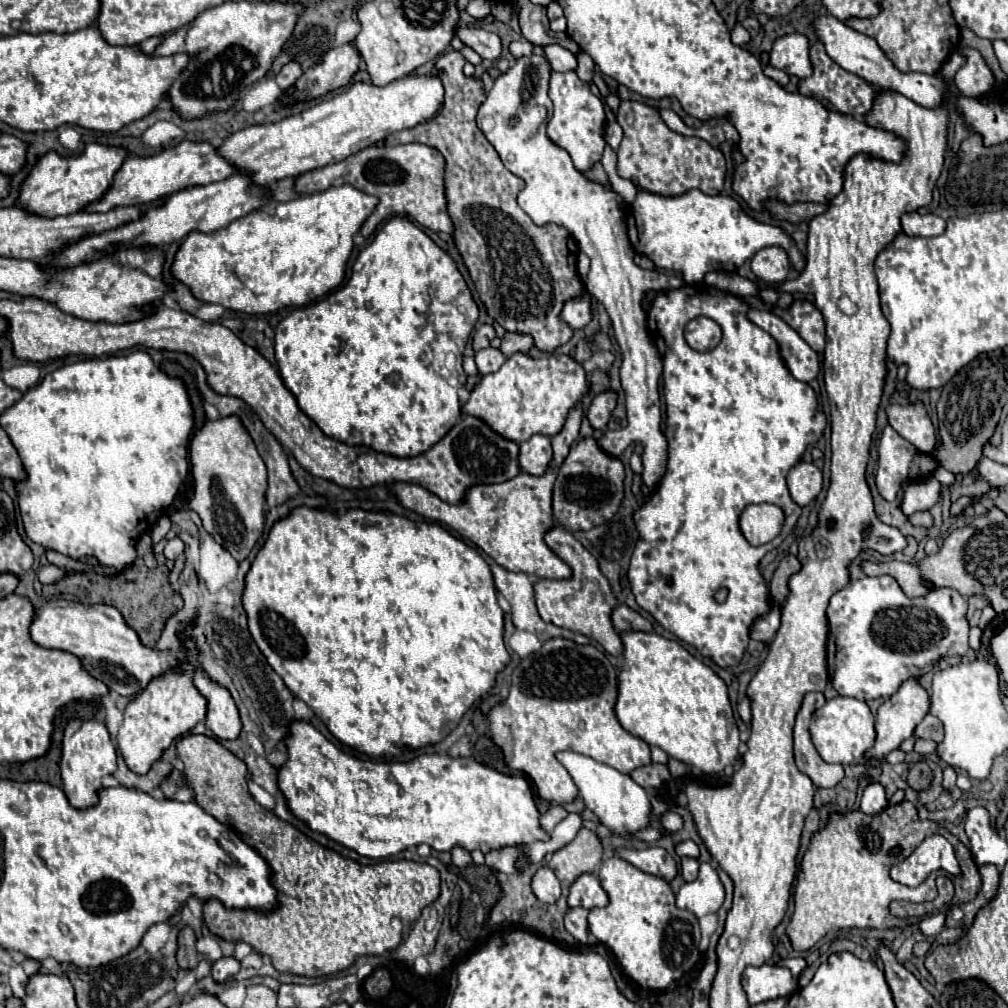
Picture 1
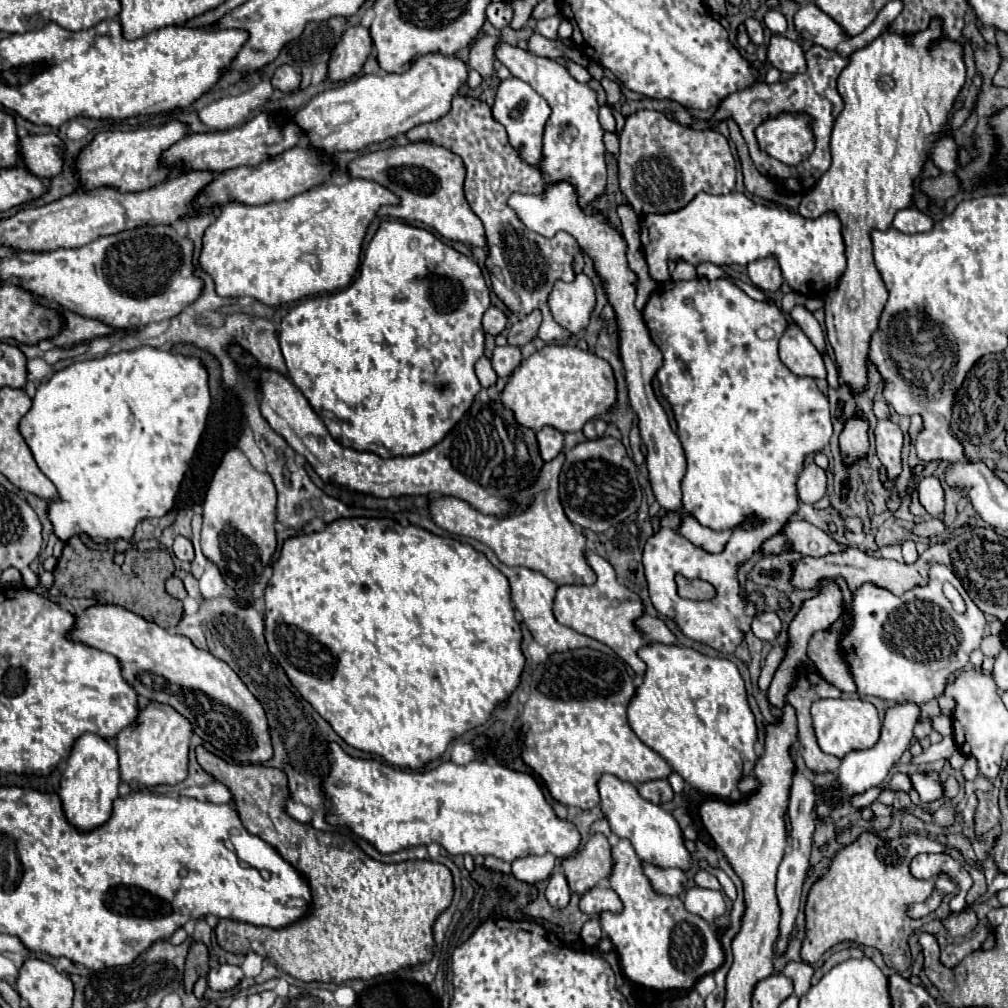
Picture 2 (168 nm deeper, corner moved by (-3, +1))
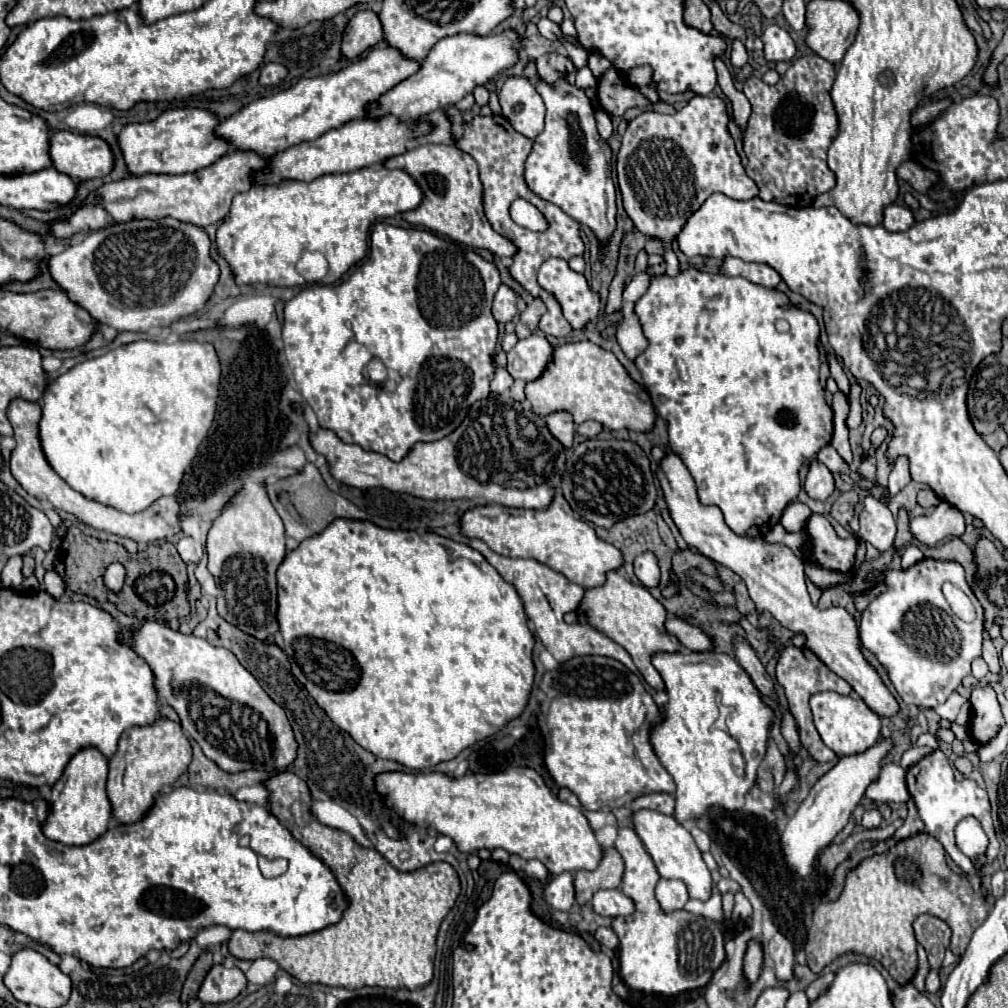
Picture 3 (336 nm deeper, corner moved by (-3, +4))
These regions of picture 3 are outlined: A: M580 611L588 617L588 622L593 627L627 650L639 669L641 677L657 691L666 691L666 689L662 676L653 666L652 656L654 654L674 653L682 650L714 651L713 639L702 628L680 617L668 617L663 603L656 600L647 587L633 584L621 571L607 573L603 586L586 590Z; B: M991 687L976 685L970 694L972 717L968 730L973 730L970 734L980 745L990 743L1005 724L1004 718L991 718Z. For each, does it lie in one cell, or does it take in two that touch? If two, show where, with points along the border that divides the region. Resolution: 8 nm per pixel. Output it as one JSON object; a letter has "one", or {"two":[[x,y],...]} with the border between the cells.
{"A":{"two":[[668,617],[664,622],[665,628],[678,640],[683,649]]},"B":"one"}

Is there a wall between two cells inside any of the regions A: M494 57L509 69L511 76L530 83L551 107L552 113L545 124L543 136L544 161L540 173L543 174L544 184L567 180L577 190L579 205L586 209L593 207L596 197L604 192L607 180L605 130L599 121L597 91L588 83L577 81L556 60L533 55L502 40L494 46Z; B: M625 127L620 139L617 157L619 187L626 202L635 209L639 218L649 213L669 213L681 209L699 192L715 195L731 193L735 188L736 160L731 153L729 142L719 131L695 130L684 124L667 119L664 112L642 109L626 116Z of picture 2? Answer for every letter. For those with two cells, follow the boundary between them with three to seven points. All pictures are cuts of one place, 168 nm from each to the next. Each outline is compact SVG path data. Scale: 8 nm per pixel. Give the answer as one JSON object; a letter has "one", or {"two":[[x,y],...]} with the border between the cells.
{"A":"one","B":"one"}

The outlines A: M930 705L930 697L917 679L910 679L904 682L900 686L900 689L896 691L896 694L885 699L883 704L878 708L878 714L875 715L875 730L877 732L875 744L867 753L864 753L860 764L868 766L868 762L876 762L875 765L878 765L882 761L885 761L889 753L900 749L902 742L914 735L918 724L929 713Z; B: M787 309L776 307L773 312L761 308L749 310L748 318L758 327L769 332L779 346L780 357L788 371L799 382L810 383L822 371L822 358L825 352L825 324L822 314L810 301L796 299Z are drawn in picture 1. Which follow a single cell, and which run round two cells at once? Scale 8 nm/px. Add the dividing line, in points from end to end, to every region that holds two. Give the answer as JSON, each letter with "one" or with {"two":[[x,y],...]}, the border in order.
{"A":"one","B":{"two":[[772,313],[779,315],[820,356]]}}

